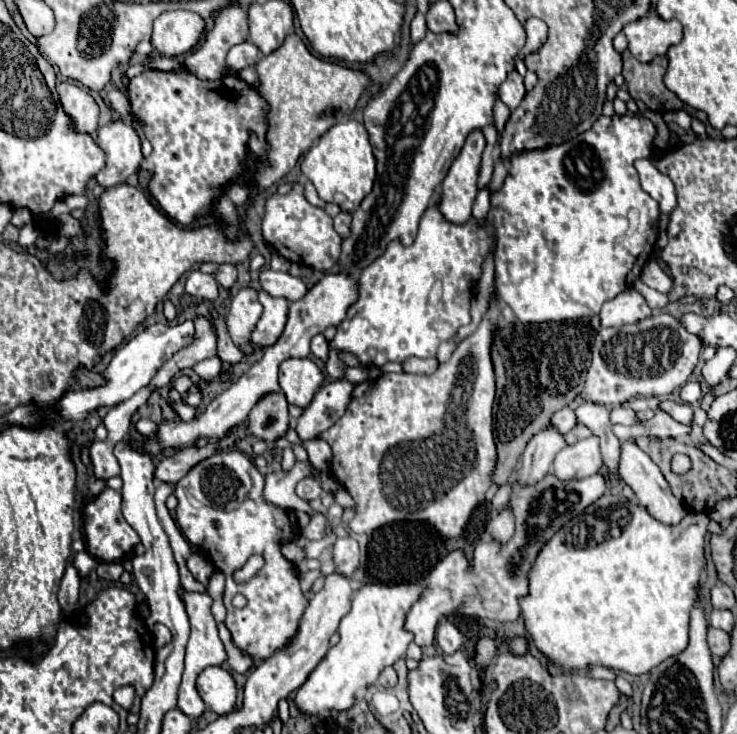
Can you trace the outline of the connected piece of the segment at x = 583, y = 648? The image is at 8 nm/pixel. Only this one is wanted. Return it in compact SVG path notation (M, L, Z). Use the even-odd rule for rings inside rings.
M605 493L603 497L599 497L593 505L589 505L581 515L573 517L571 521L567 521L539 551L531 571L529 571L529 593L525 597L521 597L519 605L521 605L521 617L525 619L525 629L529 633L529 637L533 639L533 643L537 645L537 649L549 659L553 661L557 667L565 669L565 671L579 671L579 669L587 669L589 665L603 665L609 669L617 669L617 671L625 671L629 675L641 675L651 671L653 667L657 667L661 661L681 653L681 649L685 649L687 645L687 631L689 631L689 609L693 607L693 601L697 597L697 585L701 583L701 573L705 569L705 557L703 557L703 543L707 534L707 525L709 525L711 517L707 513L687 513L685 519L675 525L663 525L657 519L653 519L645 507L629 503L623 495L611 495Z

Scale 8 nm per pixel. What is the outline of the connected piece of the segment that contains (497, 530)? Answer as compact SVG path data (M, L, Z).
M509 505L503 507L503 511L499 515L495 515L487 527L485 527L485 535L489 535L491 539L499 541L499 543L507 543L515 533L515 515L511 511Z

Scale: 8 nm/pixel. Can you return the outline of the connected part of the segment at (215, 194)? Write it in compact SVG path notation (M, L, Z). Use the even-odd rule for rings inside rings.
M187 69L181 71L143 71L141 75L129 79L127 93L129 93L129 113L141 125L143 135L151 141L153 153L141 163L141 169L151 173L149 193L161 207L161 211L177 221L179 225L187 227L195 221L195 217L205 217L211 211L211 205L219 201L223 187L241 175L247 151L249 151L249 133L257 133L257 137L265 143L267 137L267 113L269 103L245 81L239 81L239 87L233 89L233 77L227 75L227 91L213 89L207 81L201 81L197 75L189 73Z

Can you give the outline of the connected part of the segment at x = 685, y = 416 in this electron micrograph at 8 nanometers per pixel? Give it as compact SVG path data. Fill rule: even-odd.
M665 399L665 401L661 401L661 409L665 413L669 413L679 423L691 423L693 421L693 407L683 403L683 401L669 401L669 399Z

